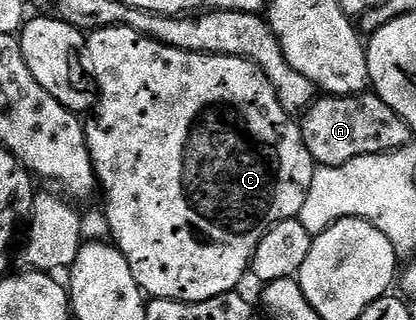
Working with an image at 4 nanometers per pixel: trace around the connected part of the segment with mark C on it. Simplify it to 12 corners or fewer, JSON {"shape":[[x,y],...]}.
{"shape":[[87,36],[139,289],[236,291],[317,165],[251,60]]}

